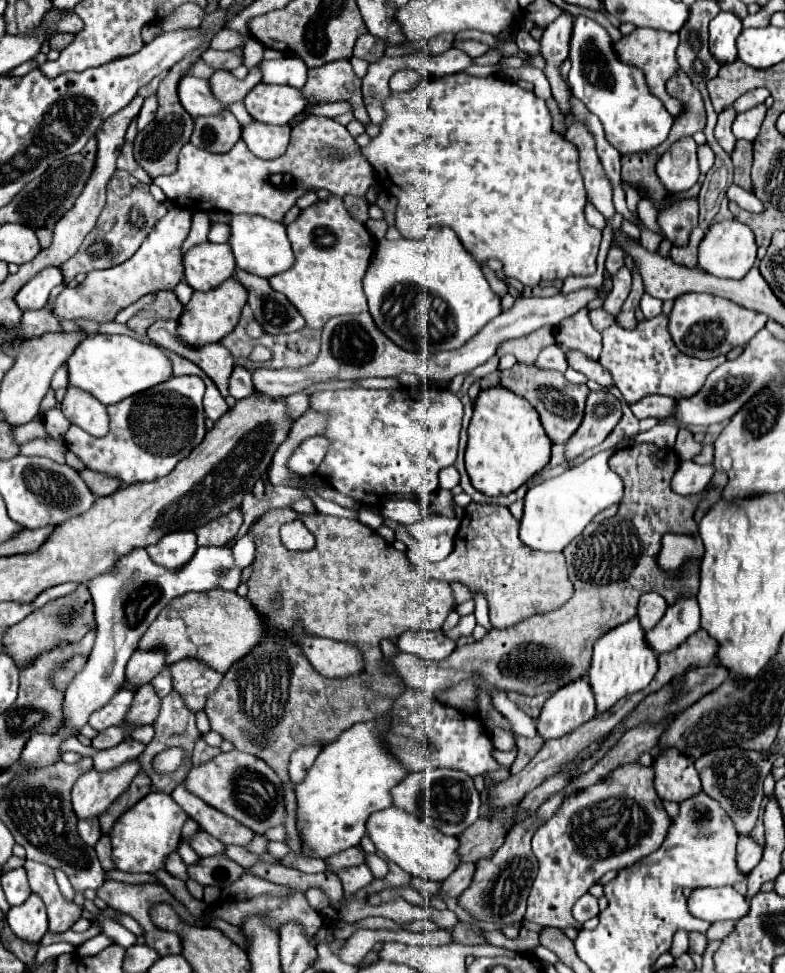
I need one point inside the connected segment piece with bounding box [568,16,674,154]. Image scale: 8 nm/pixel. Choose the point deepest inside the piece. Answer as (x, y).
(634, 121)

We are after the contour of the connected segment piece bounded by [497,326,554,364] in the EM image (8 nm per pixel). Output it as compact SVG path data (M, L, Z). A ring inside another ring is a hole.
M542 326L538 330L520 338L503 342L497 349L499 357L511 353L519 363L532 364L542 348L554 344L554 328Z

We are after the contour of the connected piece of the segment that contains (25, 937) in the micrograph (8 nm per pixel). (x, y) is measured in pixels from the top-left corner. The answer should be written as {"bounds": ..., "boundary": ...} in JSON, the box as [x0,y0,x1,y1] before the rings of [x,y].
{"bounds":[6,894,48,944],"boundary":[[[32,894],[30,900],[26,900],[26,904],[10,908],[10,912],[6,914],[6,920],[12,928],[12,932],[28,944],[40,944],[40,940],[44,938],[46,930],[48,930],[48,916],[46,916],[46,908],[40,900],[40,896]]]}

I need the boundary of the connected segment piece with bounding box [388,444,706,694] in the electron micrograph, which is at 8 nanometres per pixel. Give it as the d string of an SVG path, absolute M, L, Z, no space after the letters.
M636 444L636 446L632 446L632 448L624 448L624 450L614 452L614 456L610 456L610 468L612 468L612 470L614 470L622 480L624 480L624 500L622 500L622 506L620 506L620 510L618 510L618 514L616 514L614 518L604 520L604 522L600 522L600 524L590 522L590 524L586 526L586 530L582 532L582 536L578 536L578 540L572 540L572 544L564 548L564 556L566 556L566 564L568 564L568 572L570 572L570 580L574 582L574 588L576 588L574 596L572 596L572 598L570 598L562 608L556 608L556 610L546 612L546 614L530 616L530 620L522 620L522 624L514 624L514 626L510 626L510 628L502 628L502 630L492 628L492 630L490 630L482 640L472 642L472 644L466 644L466 646L458 646L458 648L456 648L456 650L446 658L446 660L439 662L426 661L420 658L420 656L414 656L414 654L402 654L402 652L400 652L396 658L392 658L392 660L388 660L388 662L390 662L390 664L396 668L396 672L402 676L404 684L406 684L408 688L420 688L420 690L440 692L440 690L446 690L446 688L458 684L460 680L472 680L472 674L474 674L474 672L480 672L480 674L482 674L482 676L484 676L492 686L496 686L496 688L500 688L500 690L504 690L504 692L514 690L514 692L540 692L540 694L554 694L558 688L562 688L562 684L570 684L570 682L574 682L574 680L586 676L586 672L588 672L588 668L590 668L590 660L592 660L592 646L594 646L594 642L596 642L602 634L606 634L608 630L612 630L612 628L616 628L616 626L620 626L620 624L632 620L632 618L636 616L638 598L640 598L642 594L646 594L646 592L658 592L660 596L664 596L664 600L668 602L668 606L672 606L672 604L676 604L680 598L684 598L686 592L690 592L690 594L696 596L696 594L698 594L698 570L700 570L700 566L692 564L692 570L690 570L690 572L684 572L682 580L678 580L678 578L666 578L666 574L664 574L664 572L658 568L658 564L656 564L656 558L658 558L658 552L660 552L660 538L662 538L666 532L678 532L678 534L694 534L694 532L696 532L694 512L696 512L700 500L706 496L706 490L704 490L702 494L698 494L696 498L680 498L676 492L672 492L672 488L670 488L670 480L672 480L674 472L678 470L678 466L680 466L680 458L678 458L676 450L674 450L674 448L660 448L660 446L656 446L656 444Z

